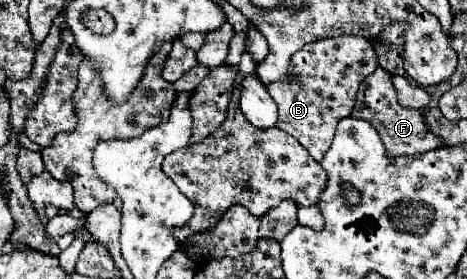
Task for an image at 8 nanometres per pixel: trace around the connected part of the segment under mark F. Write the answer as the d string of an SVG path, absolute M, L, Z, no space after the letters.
M376 68L374 74L370 74L362 80L360 92L356 96L356 106L352 110L352 118L364 118L376 128L376 132L380 134L390 158L424 154L428 150L436 150L436 148L444 146L444 140L438 138L436 134L432 134L432 130L428 128L422 110L404 108L398 102L398 92L392 84L392 74L384 68Z

